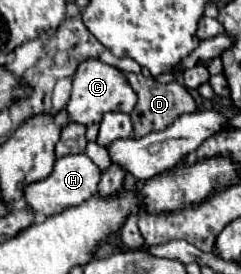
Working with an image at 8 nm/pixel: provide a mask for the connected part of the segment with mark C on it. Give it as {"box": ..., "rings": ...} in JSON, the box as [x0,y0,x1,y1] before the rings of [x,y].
{"box":[66,58,136,126],"rings":[[[90,58],[90,60],[84,60],[74,74],[72,94],[66,104],[66,112],[68,112],[70,122],[88,126],[88,124],[98,124],[106,112],[126,112],[128,114],[134,108],[134,104],[136,104],[136,94],[130,88],[126,76],[118,68],[108,66],[100,62],[98,58]]]}

